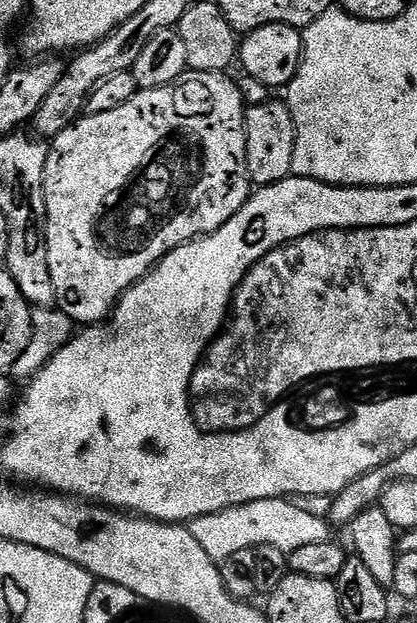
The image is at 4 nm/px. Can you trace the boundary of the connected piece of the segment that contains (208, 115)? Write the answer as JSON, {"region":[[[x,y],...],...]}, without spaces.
{"region":[[[225,73],[194,74],[183,77],[172,86],[155,90],[139,90],[128,104],[112,108],[112,112],[86,114],[73,126],[60,132],[49,143],[44,172],[46,247],[48,248],[48,272],[52,272],[52,288],[57,309],[71,318],[75,324],[102,324],[109,319],[118,299],[136,283],[145,278],[161,262],[165,254],[170,254],[189,242],[216,232],[247,202],[252,193],[252,183],[246,167],[246,103],[238,91],[238,83]]]}

